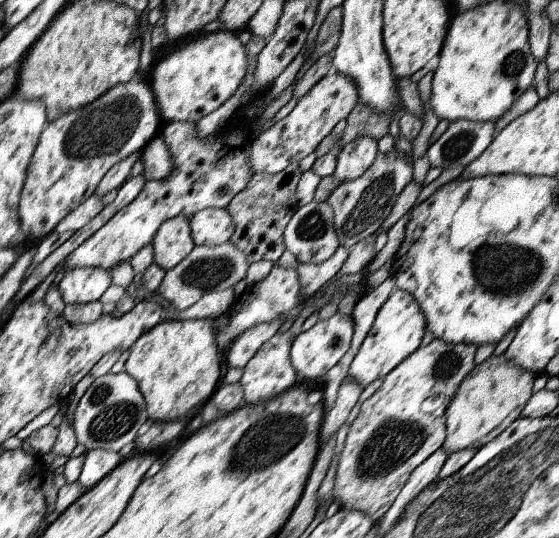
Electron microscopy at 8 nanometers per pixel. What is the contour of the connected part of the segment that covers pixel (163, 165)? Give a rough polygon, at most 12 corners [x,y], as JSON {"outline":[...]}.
{"outline":[[160,133],[144,146],[141,174],[164,179],[172,154]]}

